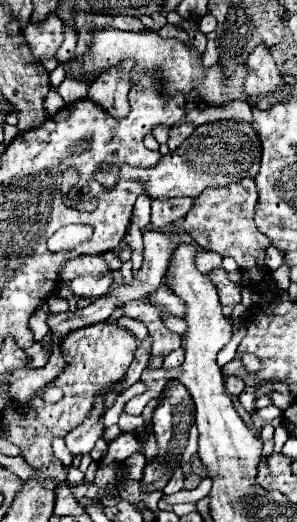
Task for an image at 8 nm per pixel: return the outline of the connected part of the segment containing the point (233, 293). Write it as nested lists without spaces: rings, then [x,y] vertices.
[[[217,269],[215,275],[211,275],[211,283],[217,285],[219,299],[221,299],[221,305],[223,305],[223,313],[231,315],[233,307],[241,301],[241,287],[235,285],[235,283],[231,283],[227,279],[227,273],[223,269]]]

